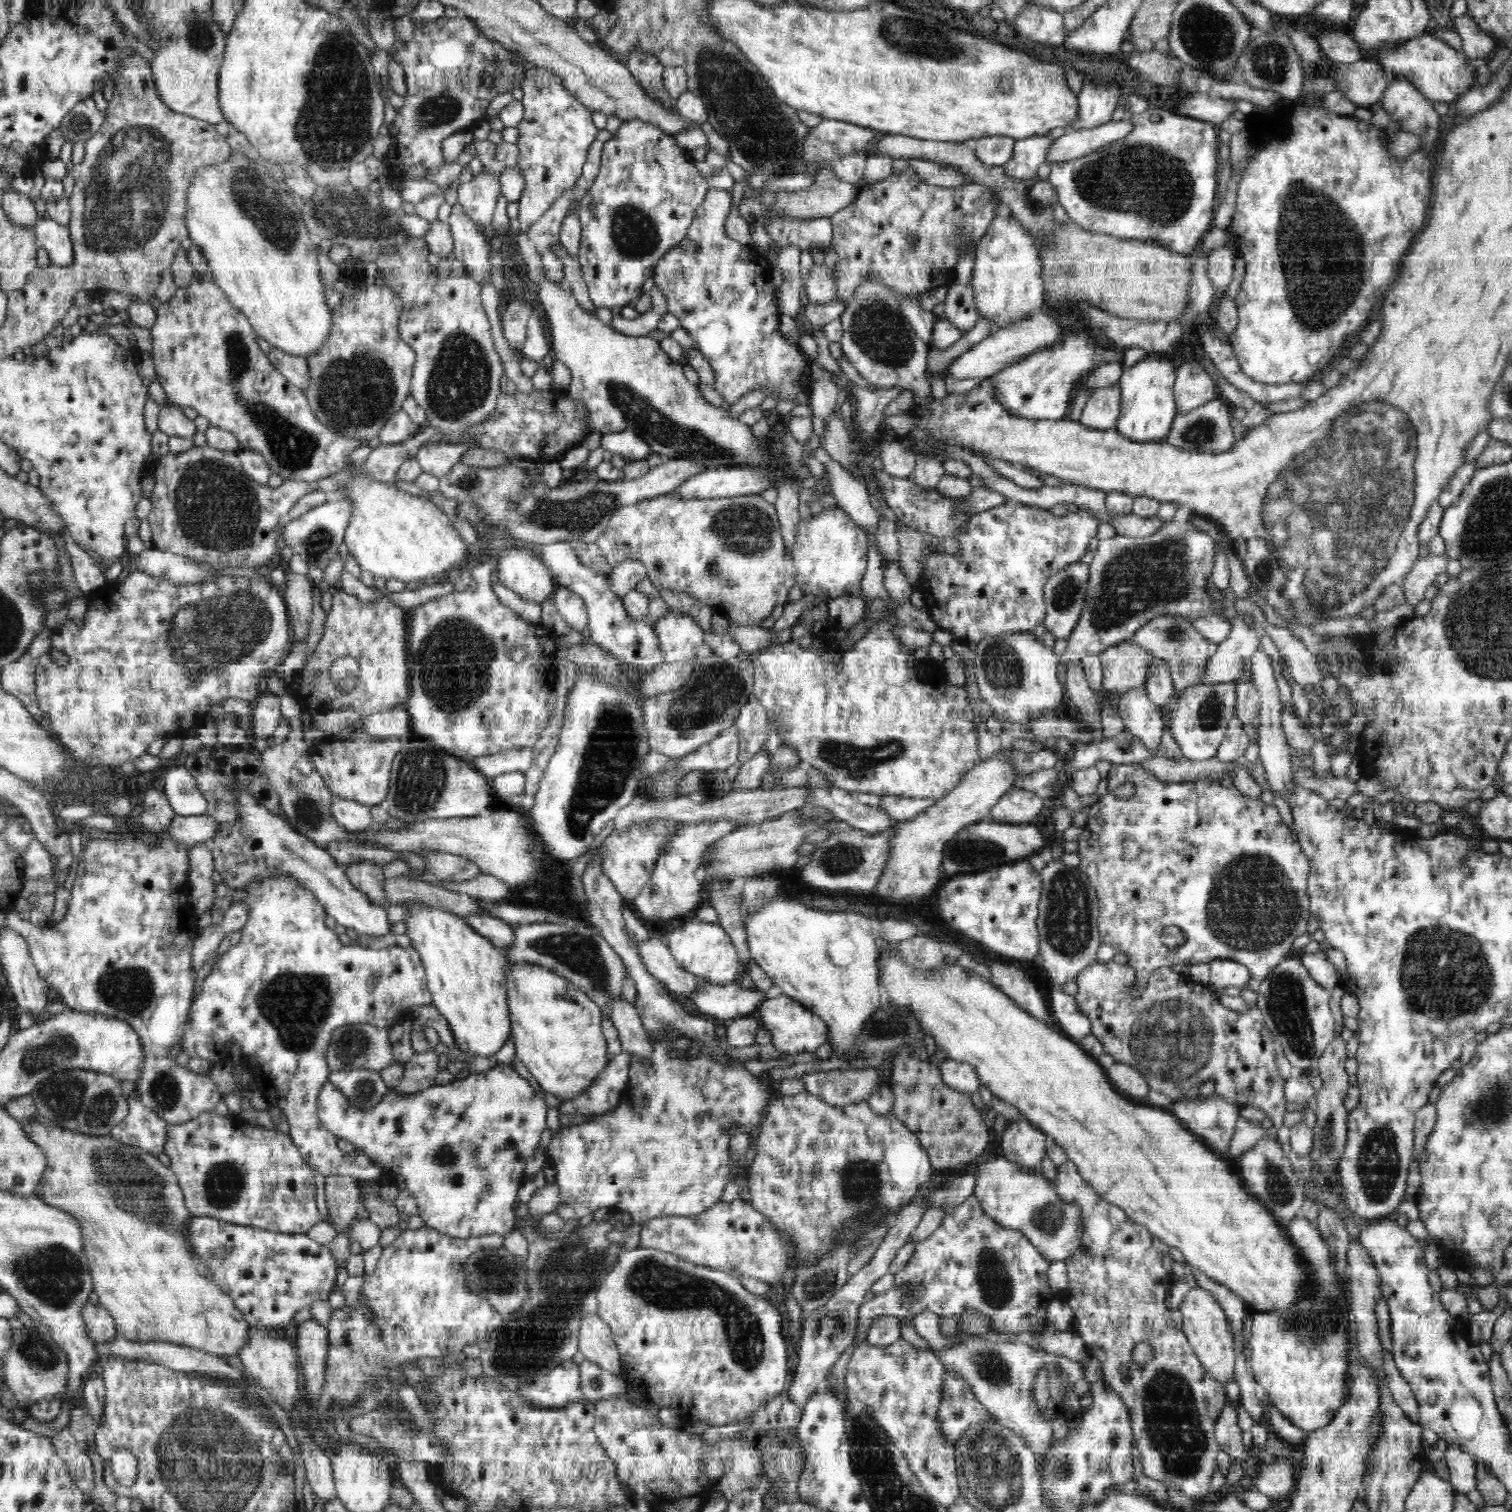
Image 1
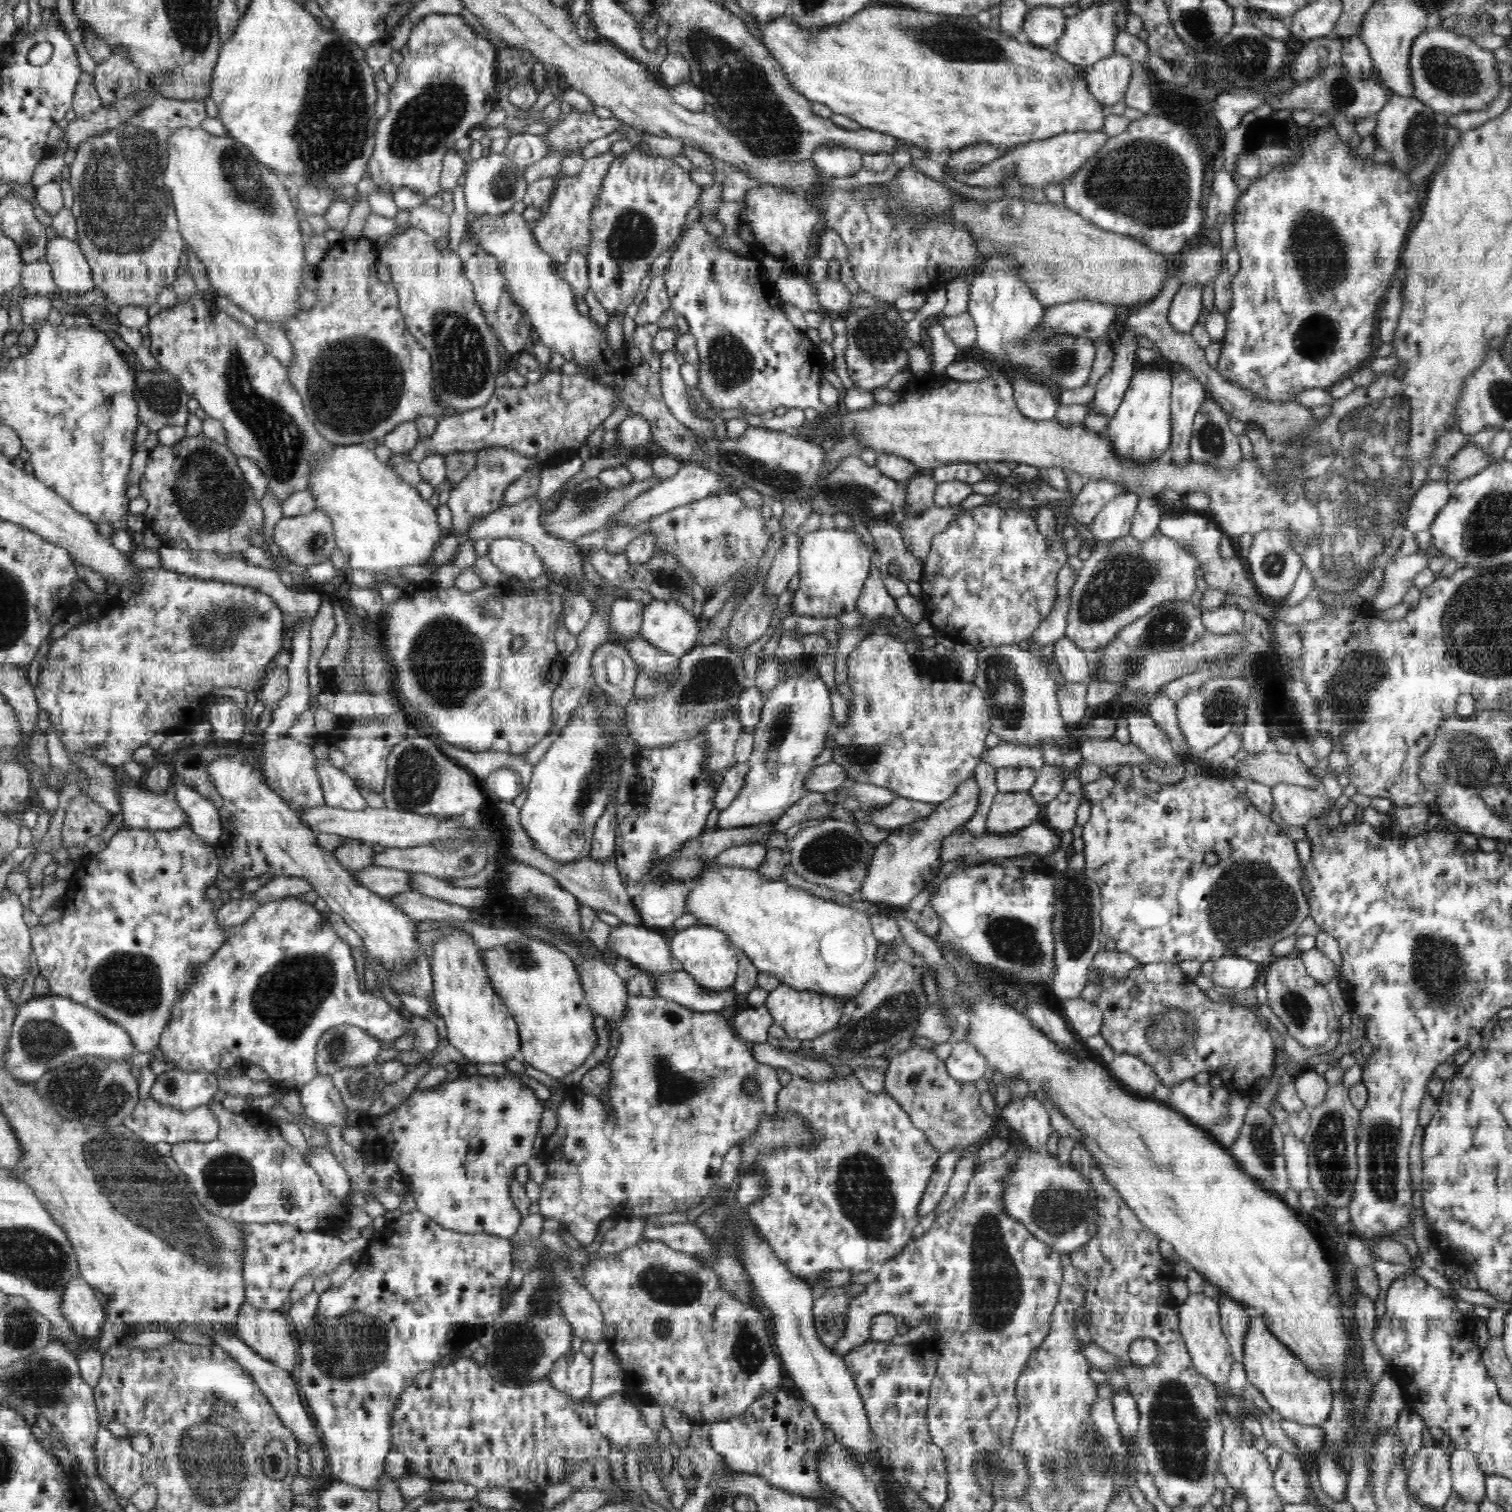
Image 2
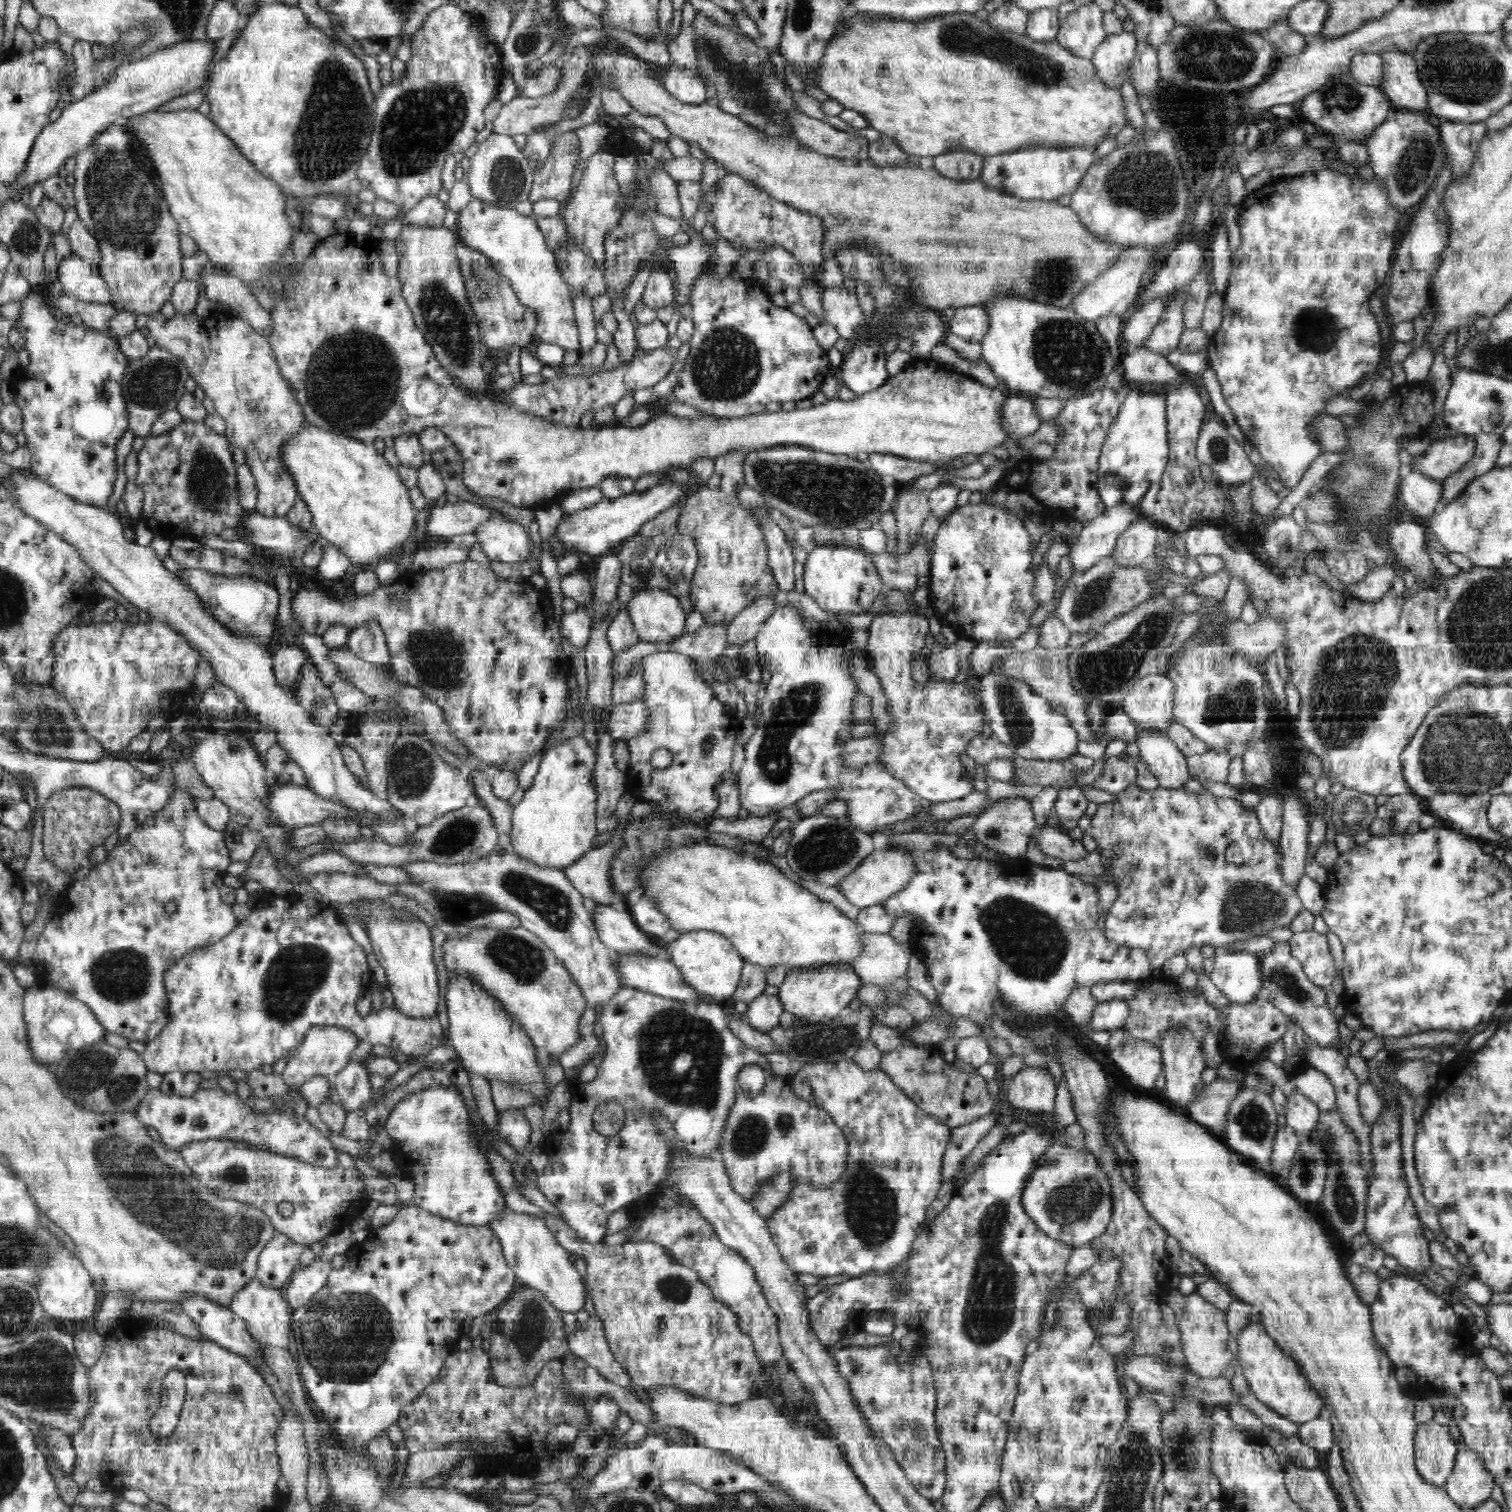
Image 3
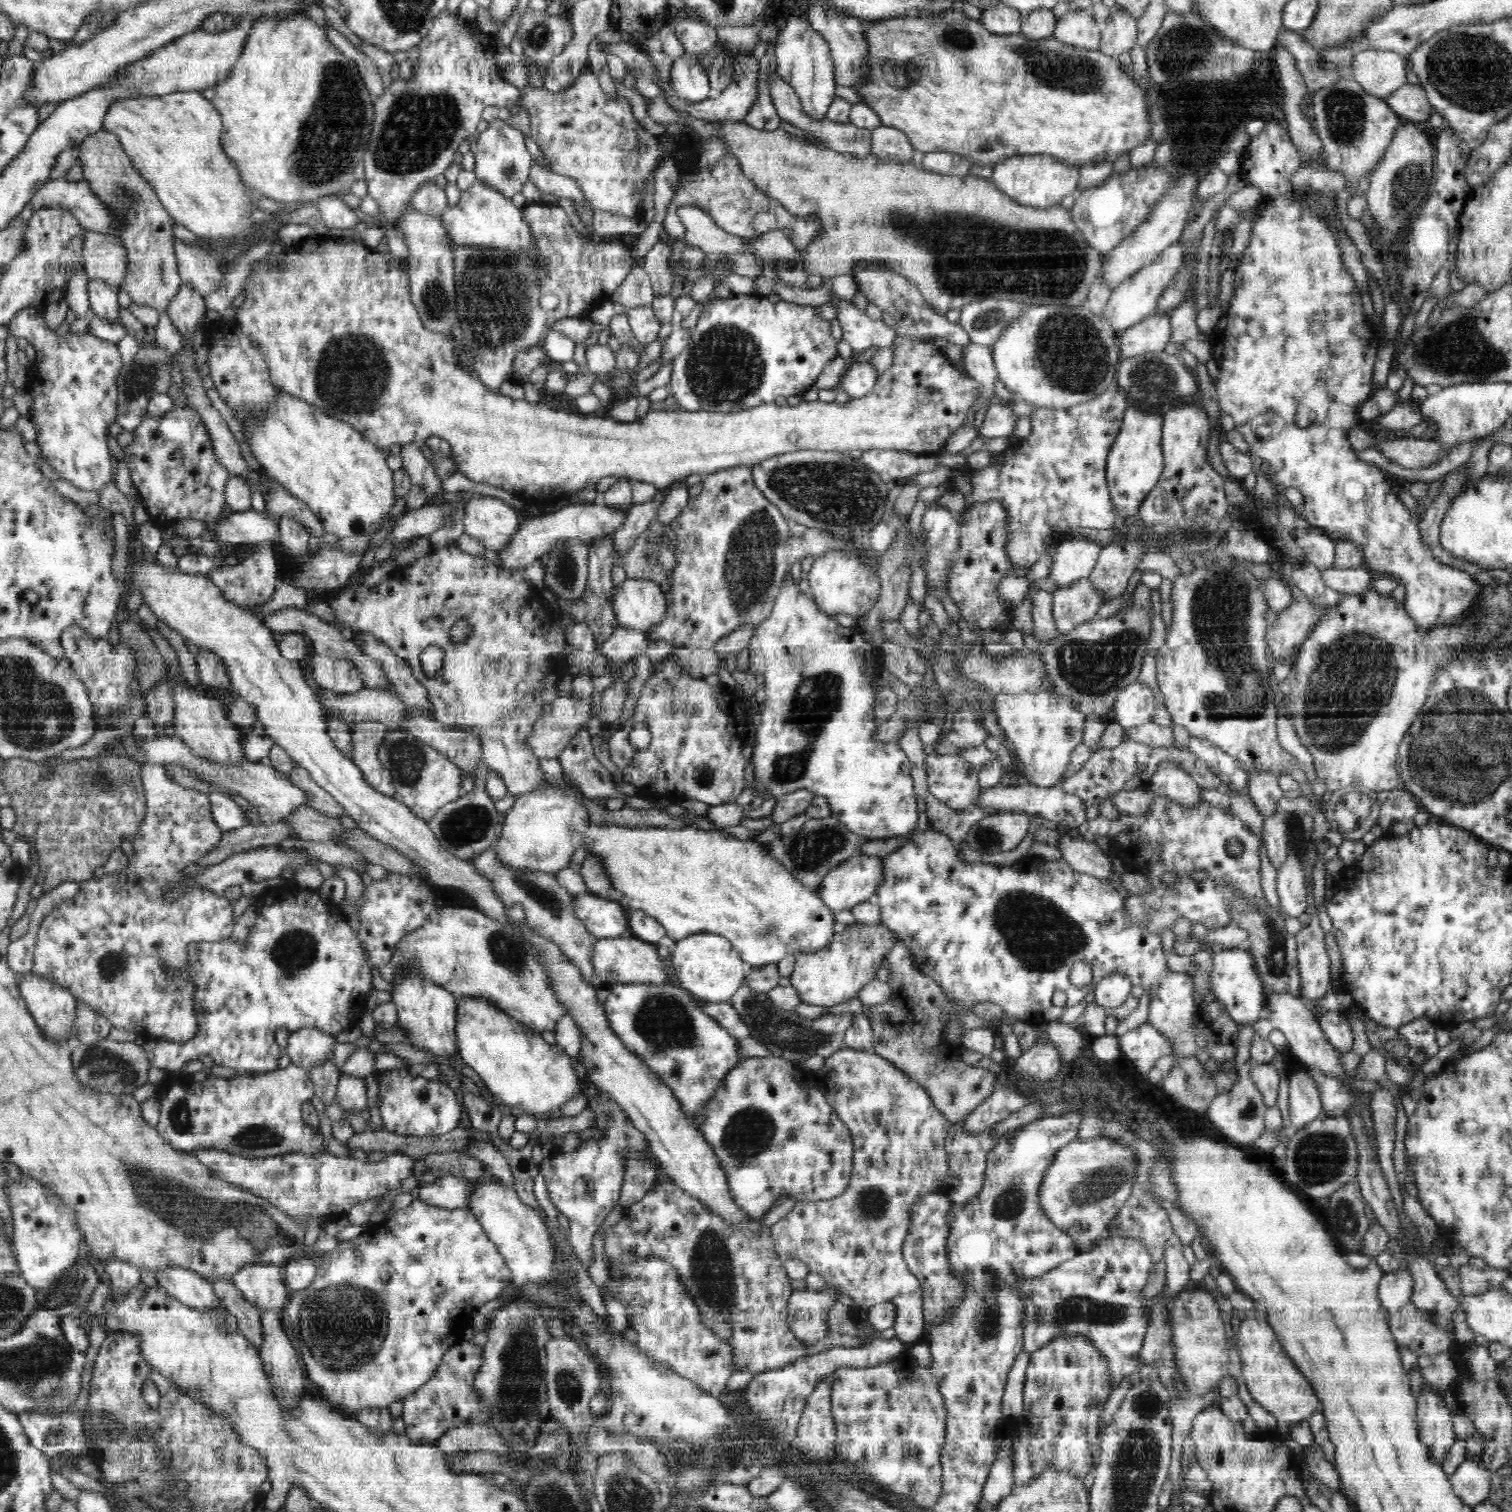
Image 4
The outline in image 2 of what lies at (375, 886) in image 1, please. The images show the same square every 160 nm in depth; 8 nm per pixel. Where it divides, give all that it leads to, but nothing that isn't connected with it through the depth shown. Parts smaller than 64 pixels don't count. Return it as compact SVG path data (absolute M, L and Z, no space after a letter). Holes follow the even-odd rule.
M342 837L342 846L334 850L338 863L351 875L375 865L373 845L362 840Z

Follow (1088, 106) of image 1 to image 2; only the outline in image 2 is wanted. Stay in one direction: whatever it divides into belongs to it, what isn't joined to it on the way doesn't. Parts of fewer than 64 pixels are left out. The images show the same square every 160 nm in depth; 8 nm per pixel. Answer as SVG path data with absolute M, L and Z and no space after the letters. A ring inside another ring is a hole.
M1114 52L1108 58L1099 60L1086 69L1085 80L1087 81L1087 91L1101 104L1104 111L1113 104L1122 102L1130 82L1133 61L1127 56L1118 55Z

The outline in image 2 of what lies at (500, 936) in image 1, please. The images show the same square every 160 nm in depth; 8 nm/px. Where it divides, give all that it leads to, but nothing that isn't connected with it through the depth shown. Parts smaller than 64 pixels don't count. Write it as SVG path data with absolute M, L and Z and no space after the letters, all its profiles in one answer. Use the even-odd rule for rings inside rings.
M414 890L396 894L396 896L388 898L388 900L402 908L403 913L407 914L416 923L425 920L461 920L462 922L475 920L469 908L450 904Z

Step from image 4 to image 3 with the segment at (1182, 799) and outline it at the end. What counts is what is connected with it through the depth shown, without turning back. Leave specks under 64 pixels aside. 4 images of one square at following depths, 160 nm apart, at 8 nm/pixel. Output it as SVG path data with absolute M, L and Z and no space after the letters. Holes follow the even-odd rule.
M1142 729L1138 733L1136 746L1140 749L1140 757L1148 765L1148 771L1158 779L1159 787L1169 789L1184 789L1184 784L1192 777L1183 753L1170 741L1167 733L1154 729Z

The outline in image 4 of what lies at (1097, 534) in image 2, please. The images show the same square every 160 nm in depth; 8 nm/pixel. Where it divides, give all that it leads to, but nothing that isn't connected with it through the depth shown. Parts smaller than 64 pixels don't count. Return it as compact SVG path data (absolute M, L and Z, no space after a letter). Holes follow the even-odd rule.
M1082 536L1070 537L1057 546L1052 572L1048 577L1054 580L1058 588L1088 579L1102 549L1102 545Z

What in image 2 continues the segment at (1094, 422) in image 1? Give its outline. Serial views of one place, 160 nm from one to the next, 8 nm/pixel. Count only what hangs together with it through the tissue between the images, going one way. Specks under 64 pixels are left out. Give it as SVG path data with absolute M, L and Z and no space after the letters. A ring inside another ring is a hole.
M1126 331L1115 345L1112 368L1097 383L1096 393L1092 400L1093 410L1097 414L1103 414L1111 419L1122 403L1131 378L1139 367L1136 356L1138 336L1140 335L1134 331Z

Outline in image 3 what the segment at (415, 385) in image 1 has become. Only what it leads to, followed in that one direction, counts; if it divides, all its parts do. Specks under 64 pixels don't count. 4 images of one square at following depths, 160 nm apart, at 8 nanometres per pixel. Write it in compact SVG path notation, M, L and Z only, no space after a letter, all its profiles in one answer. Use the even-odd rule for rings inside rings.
M406 224L394 244L400 259L397 278L416 327L453 383L470 393L482 395L488 390L488 378L484 372L488 349L482 343L479 325L467 298L456 253L459 243L455 230L449 231L444 225Z

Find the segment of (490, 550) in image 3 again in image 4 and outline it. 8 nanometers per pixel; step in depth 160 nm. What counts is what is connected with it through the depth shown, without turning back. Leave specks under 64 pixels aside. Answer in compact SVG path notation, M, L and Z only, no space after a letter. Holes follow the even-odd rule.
M482 495L464 501L462 521L465 534L497 553L510 547L520 526L516 510L501 499Z

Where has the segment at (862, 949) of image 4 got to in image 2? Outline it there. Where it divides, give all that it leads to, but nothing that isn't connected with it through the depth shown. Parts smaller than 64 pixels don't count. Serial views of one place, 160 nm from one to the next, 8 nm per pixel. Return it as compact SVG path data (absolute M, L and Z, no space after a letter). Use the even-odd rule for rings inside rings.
M780 984L776 990L769 991L765 1002L768 1013L772 1015L775 1024L784 1029L785 1036L792 1040L801 1040L805 1045L839 1025L845 1004L845 1000L841 998L807 990L794 990L787 984Z

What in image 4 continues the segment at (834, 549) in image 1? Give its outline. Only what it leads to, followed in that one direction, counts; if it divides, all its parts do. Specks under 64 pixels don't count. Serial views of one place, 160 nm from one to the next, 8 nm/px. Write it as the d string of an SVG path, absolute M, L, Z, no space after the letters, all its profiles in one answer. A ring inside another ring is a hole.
M832 550L813 558L807 580L811 588L810 596L814 598L819 609L828 615L850 614L863 617L874 608L882 590L880 577L870 565L840 550Z

